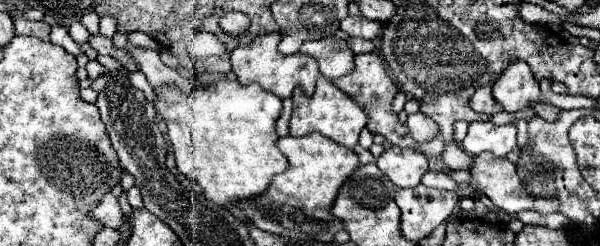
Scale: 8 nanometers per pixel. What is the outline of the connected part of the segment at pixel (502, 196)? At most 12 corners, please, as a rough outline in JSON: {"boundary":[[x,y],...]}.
{"boundary":[[474,156],[472,186],[512,216],[558,212],[556,196],[530,196],[516,166]]}

